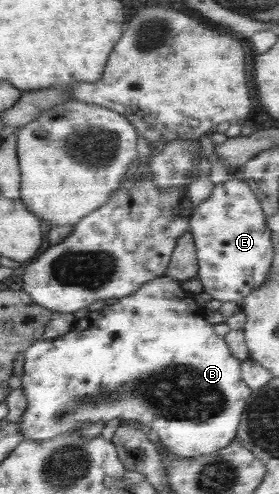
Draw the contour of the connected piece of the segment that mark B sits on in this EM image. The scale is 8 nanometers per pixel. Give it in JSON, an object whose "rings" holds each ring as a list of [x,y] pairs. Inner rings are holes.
{"rings":[[[166,276],[158,277],[144,284],[139,289],[139,292],[122,298],[122,301],[108,303],[107,306],[98,311],[86,312],[88,313],[88,315],[84,315],[86,319],[82,319],[81,315],[71,330],[62,337],[53,340],[44,341],[40,339],[35,341],[32,347],[25,352],[25,374],[19,383],[29,400],[28,412],[24,414],[24,420],[21,421],[25,439],[48,441],[58,435],[63,435],[63,433],[80,431],[81,425],[85,425],[85,423],[107,422],[117,417],[120,420],[132,419],[132,421],[142,423],[148,429],[153,429],[159,435],[160,446],[163,450],[178,457],[193,459],[193,457],[205,455],[208,452],[220,451],[220,449],[224,449],[227,445],[233,443],[232,439],[235,440],[238,436],[241,415],[246,409],[247,400],[250,399],[252,389],[242,378],[242,362],[232,355],[223,336],[218,337],[214,333],[212,325],[202,315],[198,315],[198,307],[196,305],[190,307],[190,303],[188,303],[188,299],[184,299],[184,295],[186,293],[180,289],[180,283],[178,283],[177,279]]]}

